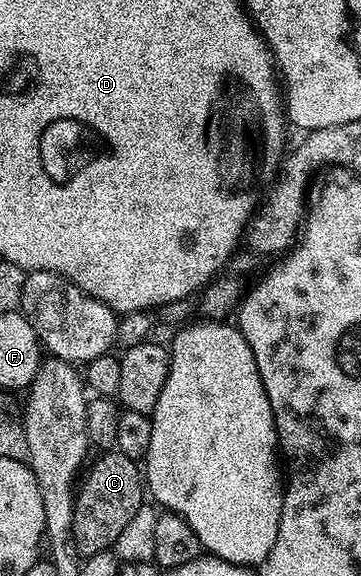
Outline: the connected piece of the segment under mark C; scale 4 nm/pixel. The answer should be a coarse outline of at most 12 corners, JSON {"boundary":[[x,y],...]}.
{"boundary":[[105,452],[80,479],[81,556],[115,545],[147,498],[142,467]]}

